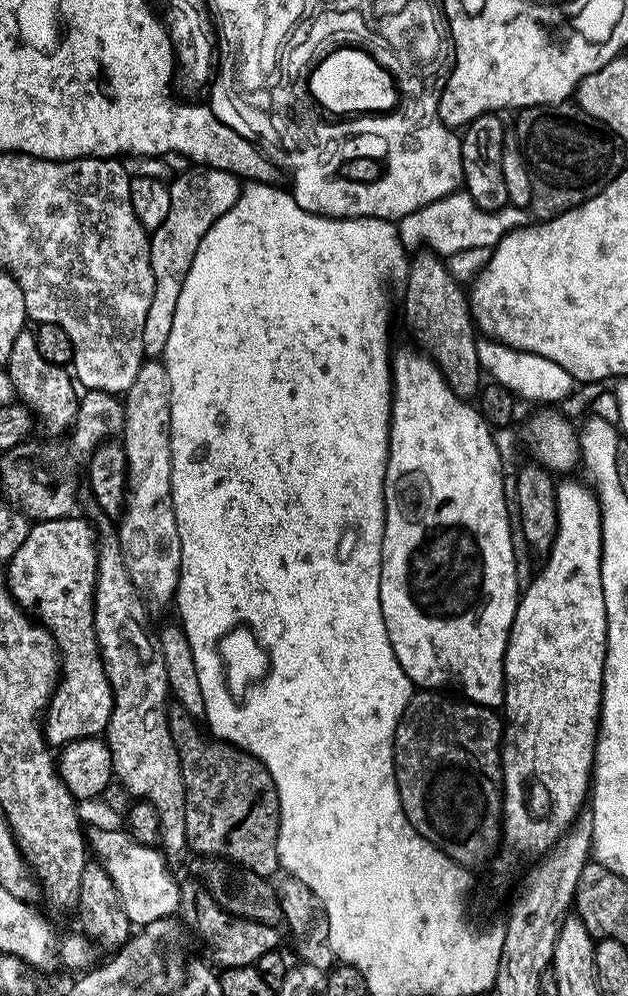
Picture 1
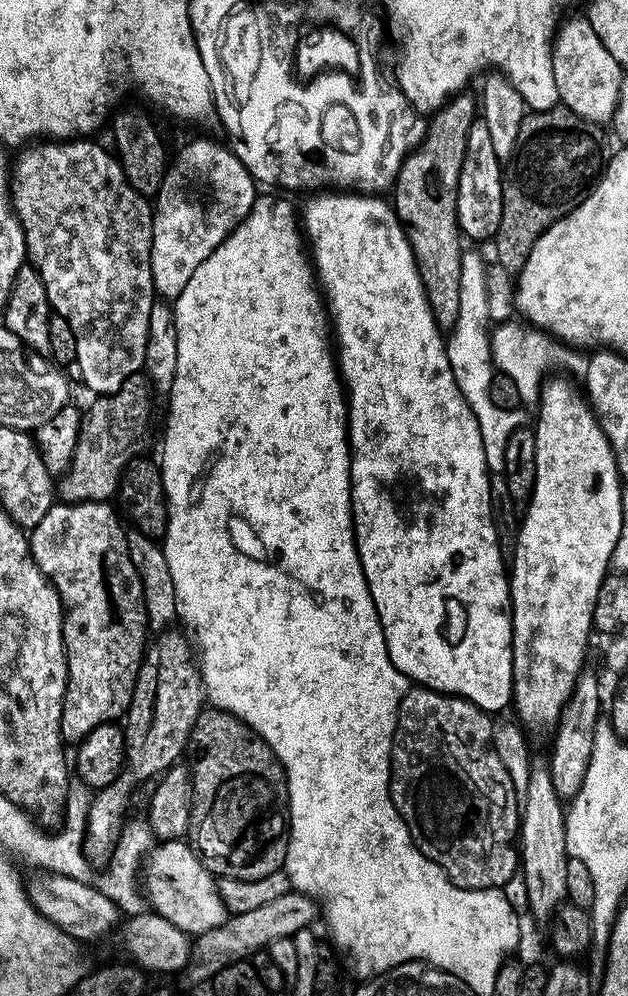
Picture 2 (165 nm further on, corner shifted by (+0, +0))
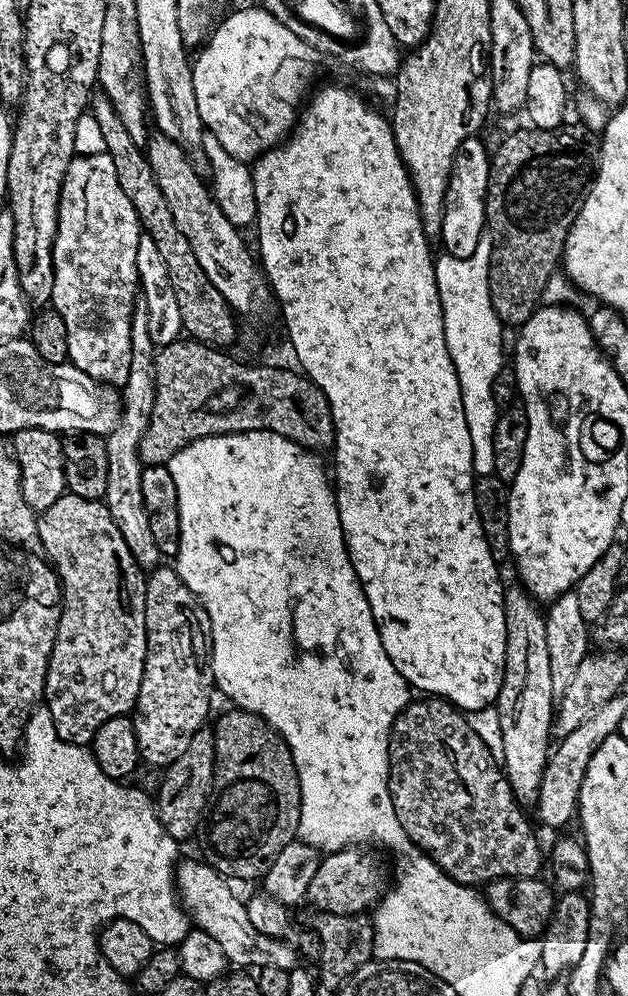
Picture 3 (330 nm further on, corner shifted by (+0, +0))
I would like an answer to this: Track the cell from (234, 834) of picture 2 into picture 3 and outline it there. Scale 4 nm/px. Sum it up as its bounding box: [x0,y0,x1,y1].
[198,707,300,881]

